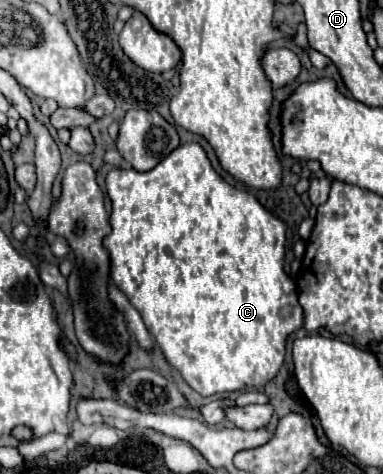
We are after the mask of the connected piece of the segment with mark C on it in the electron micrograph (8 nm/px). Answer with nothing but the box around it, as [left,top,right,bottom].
[104,143,304,397]

